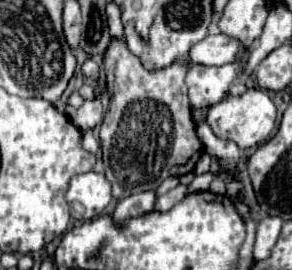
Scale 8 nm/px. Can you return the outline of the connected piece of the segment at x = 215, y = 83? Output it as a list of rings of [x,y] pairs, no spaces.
[[[236,57],[232,65],[222,65],[222,67],[192,65],[186,75],[192,109],[212,107],[220,103],[224,97],[228,97],[228,89],[240,77],[242,67],[244,67],[242,57]]]

